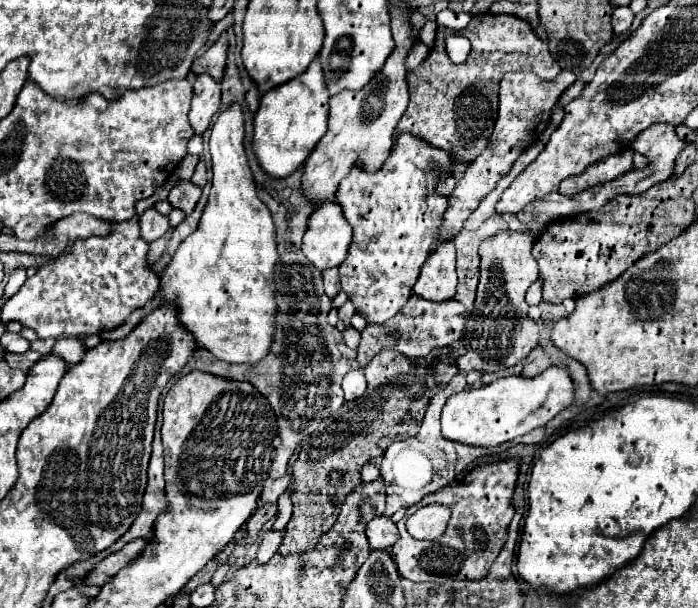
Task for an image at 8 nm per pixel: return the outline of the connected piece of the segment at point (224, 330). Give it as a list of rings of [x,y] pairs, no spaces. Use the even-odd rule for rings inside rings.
[[[235,102],[235,106],[227,106],[227,110],[219,114],[211,130],[209,148],[213,160],[213,186],[201,222],[197,230],[181,242],[171,264],[161,272],[161,290],[157,294],[161,302],[177,302],[181,324],[191,330],[199,346],[207,348],[211,354],[231,364],[255,364],[269,354],[275,336],[275,314],[279,312],[275,306],[275,266],[279,262],[275,224],[271,212],[257,196],[249,158],[243,150],[243,134],[243,108],[239,106],[239,102]]]

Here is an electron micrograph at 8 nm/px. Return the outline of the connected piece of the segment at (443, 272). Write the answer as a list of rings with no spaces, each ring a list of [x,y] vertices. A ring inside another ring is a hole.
[[[441,242],[439,248],[429,256],[421,274],[413,286],[417,296],[425,300],[443,302],[455,296],[457,272],[455,272],[455,246],[451,242]]]

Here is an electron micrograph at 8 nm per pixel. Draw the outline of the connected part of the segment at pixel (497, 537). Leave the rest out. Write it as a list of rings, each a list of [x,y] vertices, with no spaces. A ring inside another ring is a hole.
[[[519,458],[481,464],[473,468],[461,482],[449,484],[443,490],[437,490],[423,498],[419,504],[411,506],[401,522],[397,522],[401,538],[391,548],[391,556],[397,564],[397,570],[403,578],[413,582],[457,582],[457,580],[481,580],[489,574],[493,560],[499,556],[505,538],[507,526],[515,514],[513,508],[513,492],[519,476]],[[427,504],[445,504],[451,510],[449,528],[439,540],[415,540],[407,534],[405,520]]]

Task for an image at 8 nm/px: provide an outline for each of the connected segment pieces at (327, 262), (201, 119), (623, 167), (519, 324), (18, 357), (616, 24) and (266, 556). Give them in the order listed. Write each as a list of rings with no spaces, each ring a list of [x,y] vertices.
[[[337,202],[319,204],[309,216],[307,232],[303,236],[303,254],[319,270],[339,266],[347,258],[351,244],[351,226],[343,218]]]
[[[199,74],[193,84],[193,102],[189,110],[189,122],[197,134],[203,134],[209,128],[213,114],[221,106],[219,82],[211,74]]]
[[[629,148],[629,150],[623,150],[619,154],[613,154],[613,156],[605,158],[601,162],[591,164],[583,174],[577,174],[577,176],[571,176],[571,178],[563,180],[559,184],[559,194],[573,196],[579,190],[585,190],[585,188],[615,180],[617,176],[625,174],[631,168],[633,168],[633,150]]]
[[[501,230],[495,238],[485,238],[479,244],[479,286],[475,298],[475,310],[465,322],[463,344],[465,354],[457,360],[457,366],[463,374],[471,370],[481,372],[499,372],[505,370],[519,360],[527,358],[527,354],[539,344],[537,324],[529,322],[525,316],[525,294],[529,286],[539,278],[537,260],[531,254],[533,236],[529,232],[513,232]]]
[[[27,350],[25,354],[5,354],[5,362],[11,368],[19,368],[23,372],[27,372],[39,358],[43,358],[43,356],[39,352],[33,352],[33,350]]]
[[[623,6],[623,8],[617,8],[613,10],[613,16],[611,16],[611,24],[613,24],[613,32],[615,34],[623,34],[629,30],[631,22],[633,22],[633,12],[629,6]]]
[[[269,530],[263,538],[263,542],[259,544],[259,550],[257,550],[257,562],[259,564],[267,564],[273,554],[277,552],[279,544],[281,544],[281,538],[283,538],[283,532],[275,532],[275,530]]]

